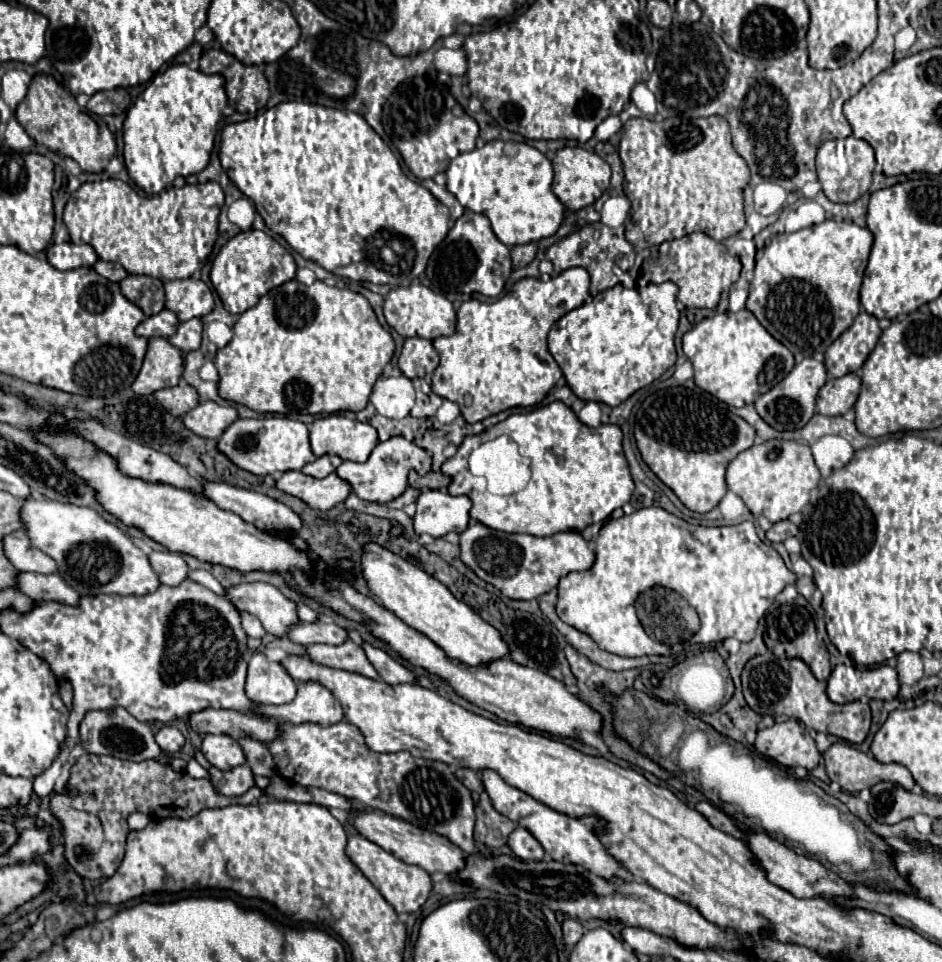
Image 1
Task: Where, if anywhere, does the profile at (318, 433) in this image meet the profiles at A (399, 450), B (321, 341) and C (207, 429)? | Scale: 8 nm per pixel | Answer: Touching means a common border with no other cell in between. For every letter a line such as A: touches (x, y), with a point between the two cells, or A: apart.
A: touches (366, 459)
B: touches (332, 413)
C: apart

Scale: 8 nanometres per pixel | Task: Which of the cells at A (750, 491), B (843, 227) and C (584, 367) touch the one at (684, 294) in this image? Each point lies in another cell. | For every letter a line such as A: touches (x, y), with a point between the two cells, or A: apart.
A: apart
B: touches (739, 273)
C: touches (669, 281)

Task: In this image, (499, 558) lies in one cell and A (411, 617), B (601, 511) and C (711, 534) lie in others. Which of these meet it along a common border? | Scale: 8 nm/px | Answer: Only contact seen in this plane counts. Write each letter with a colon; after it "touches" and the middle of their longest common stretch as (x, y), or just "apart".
A: apart
B: touches (523, 532)
C: touches (580, 571)

